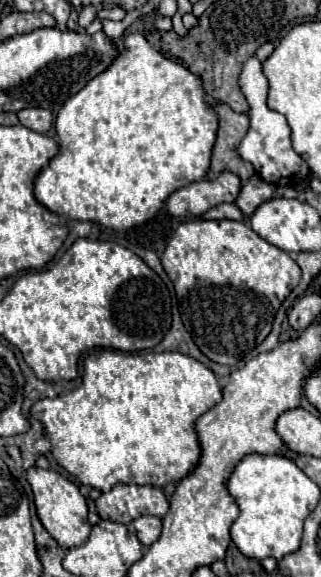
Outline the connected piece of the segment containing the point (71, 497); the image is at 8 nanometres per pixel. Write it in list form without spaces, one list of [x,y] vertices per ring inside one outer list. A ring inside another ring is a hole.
[[[30,467],[26,471],[26,479],[34,493],[34,505],[36,505],[40,523],[54,537],[54,541],[62,549],[72,549],[82,545],[90,535],[90,523],[88,523],[88,505],[82,493],[78,491],[78,487],[66,477],[62,477],[60,473],[50,469],[40,469],[40,467]]]

